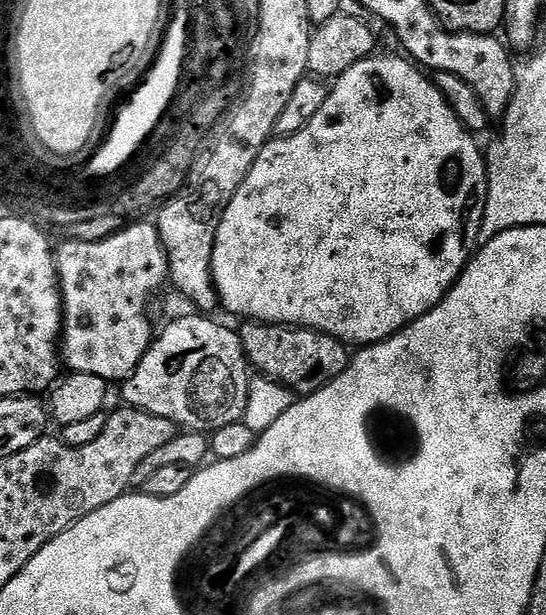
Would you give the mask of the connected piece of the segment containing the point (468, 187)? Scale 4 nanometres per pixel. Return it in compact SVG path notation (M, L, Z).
M376 51L353 63L343 74L334 78L325 99L325 107L321 107L321 111L309 119L307 126L288 137L276 136L257 155L246 179L223 213L221 223L213 229L215 250L211 253L211 274L224 310L227 308L229 312L236 313L239 319L316 329L333 335L348 346L362 347L389 339L407 325L412 325L418 317L439 304L447 290L452 289L459 280L480 244L479 232L487 202L489 161L484 150L482 153L475 142L478 141L476 134L464 127L463 120L453 111L434 80L414 61L396 53Z

